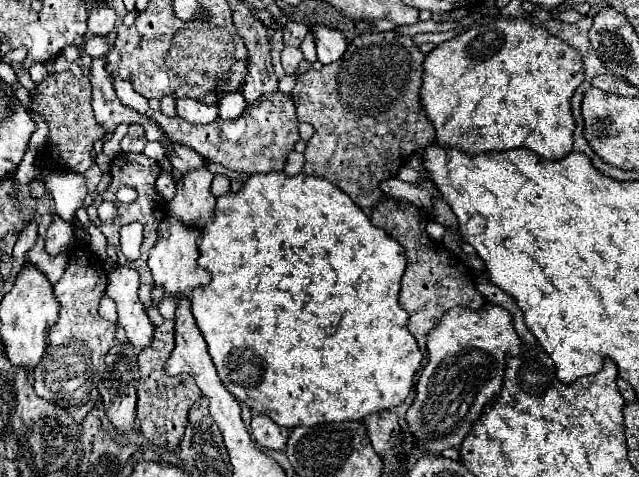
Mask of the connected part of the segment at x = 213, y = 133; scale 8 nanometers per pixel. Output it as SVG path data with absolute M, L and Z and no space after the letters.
M111 77L113 89L119 99L125 101L125 105L135 107L141 113L147 113L151 119L155 119L161 129L171 137L171 141L191 147L197 151L203 159L209 163L219 163L231 171L245 171L245 173L269 173L269 171L283 171L287 155L293 151L295 143L299 141L299 131L297 131L297 117L295 117L295 107L289 95L283 93L269 93L259 97L251 107L247 107L239 119L235 121L215 121L209 125L191 125L183 121L181 117L167 117L161 111L151 111L147 105L147 99L141 97L129 81Z

